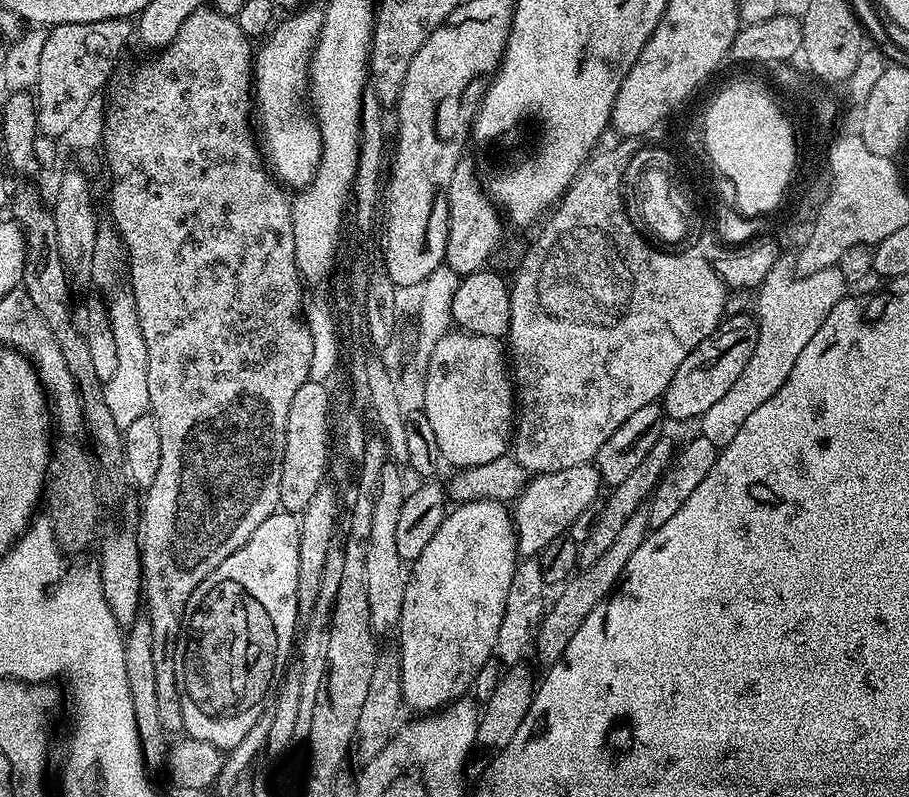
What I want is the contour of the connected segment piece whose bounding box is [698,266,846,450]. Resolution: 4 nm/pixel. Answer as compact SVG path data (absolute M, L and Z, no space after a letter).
M838 266L818 270L809 276L793 274L791 271L783 272L782 268L773 268L772 273L760 285L755 297L754 315L758 326L758 342L754 346L754 354L750 354L750 362L746 362L746 370L742 370L742 374L738 374L737 380L734 381L734 386L730 386L730 390L726 390L726 394L722 394L722 398L718 398L718 402L714 402L714 406L710 406L710 410L706 410L706 414L699 417L699 435L710 438L710 442L714 442L718 450L730 446L730 442L738 435L738 430L742 430L742 422L746 422L746 418L750 418L750 414L754 414L754 410L758 410L762 402L774 398L774 394L782 390L782 382L790 378L790 370L794 370L794 362L798 362L798 354L802 354L806 342L814 338L818 326L826 322L826 314L830 314L830 310L834 310L834 306L838 306L838 302L846 295L846 281Z

